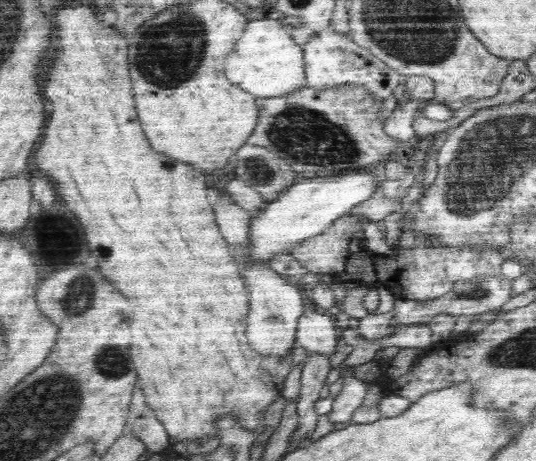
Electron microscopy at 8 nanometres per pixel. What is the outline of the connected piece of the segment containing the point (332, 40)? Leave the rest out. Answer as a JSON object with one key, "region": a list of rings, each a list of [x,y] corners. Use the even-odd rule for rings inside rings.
{"region":[[[332,26],[322,27],[312,40],[304,44],[304,72],[308,88],[340,88],[342,84],[358,84],[371,96],[388,99],[403,77],[397,70],[376,58],[366,48],[352,42],[348,36],[338,36]]]}

